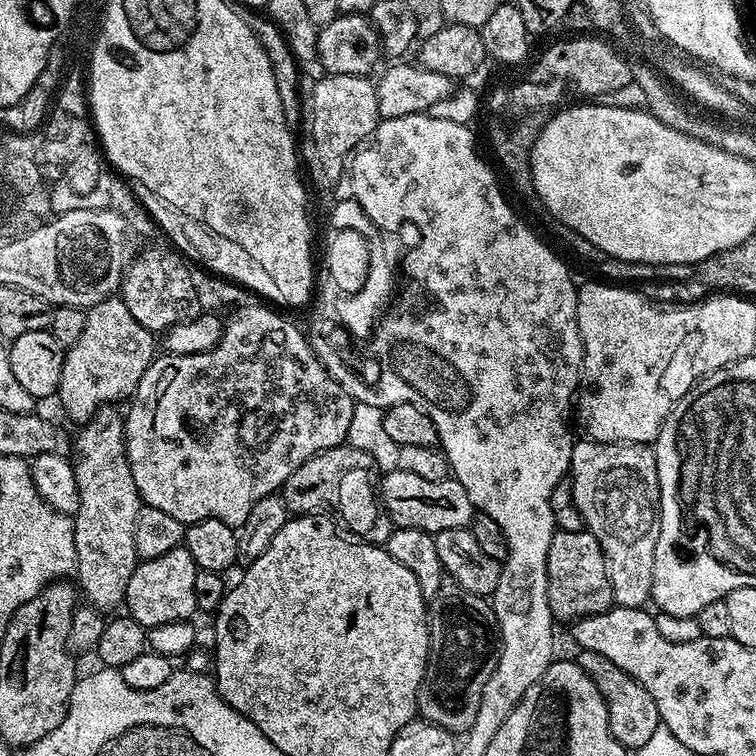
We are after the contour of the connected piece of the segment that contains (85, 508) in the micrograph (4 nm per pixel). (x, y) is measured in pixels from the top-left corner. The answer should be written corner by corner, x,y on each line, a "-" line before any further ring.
116,406
99,408
74,436
74,467
80,495
74,517
74,576
80,579
78,588
83,599
105,614
124,604
130,574
134,574
138,563
134,550
134,522
142,507
140,491
134,486
134,474
130,474
126,454
125,413
118,409

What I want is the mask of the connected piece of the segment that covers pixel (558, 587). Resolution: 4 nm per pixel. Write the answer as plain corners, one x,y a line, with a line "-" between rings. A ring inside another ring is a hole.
553,532
548,551
548,601
553,617
567,622
597,616
613,607
608,561
592,532

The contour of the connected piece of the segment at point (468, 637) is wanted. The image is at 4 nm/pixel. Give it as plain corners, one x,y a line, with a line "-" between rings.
445,579
440,585
440,593
427,605
426,619
428,665
416,695
417,713
427,723
444,728
450,733
467,733
478,714
478,706
482,702
482,690
486,682
490,682
500,657
500,628
496,624
496,615
491,603
485,597
470,594
470,590
462,590
462,586
458,586
453,580

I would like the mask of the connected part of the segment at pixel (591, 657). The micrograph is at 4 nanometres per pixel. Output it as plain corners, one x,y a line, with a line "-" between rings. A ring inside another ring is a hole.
581,651
579,655
580,668
591,678
594,686
598,686
606,702
606,714
610,718
610,734
618,738
623,748
635,750
646,746
646,742
650,742
650,737
654,735
654,730
662,727
658,706
654,706
654,698
650,698
647,690
637,680
630,678
626,670
618,670
618,666
610,662
610,658
602,658
602,654
597,652

